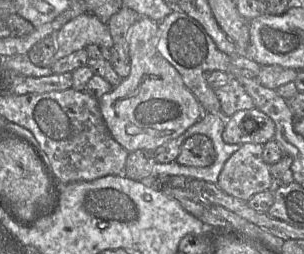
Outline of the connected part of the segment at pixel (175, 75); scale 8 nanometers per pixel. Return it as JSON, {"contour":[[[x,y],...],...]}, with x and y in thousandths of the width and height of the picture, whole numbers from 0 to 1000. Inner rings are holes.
{"contour":[[[457,67],[418,134],[428,291],[326,390],[329,437],[362,528],[421,598],[513,591],[599,531],[674,445],[586,280],[516,197],[516,157],[520,91],[487,67]]]}

